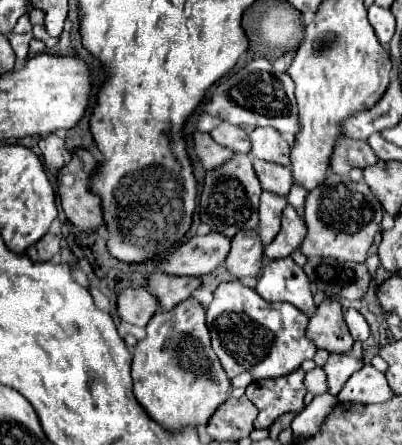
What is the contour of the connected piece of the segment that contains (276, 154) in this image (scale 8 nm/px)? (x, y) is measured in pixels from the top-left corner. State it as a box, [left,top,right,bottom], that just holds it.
[249,128,291,166]

